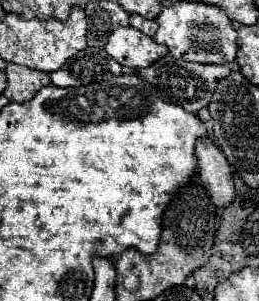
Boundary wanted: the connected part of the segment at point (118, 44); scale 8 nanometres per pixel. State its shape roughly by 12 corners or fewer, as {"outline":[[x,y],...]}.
{"outline":[[127,25],[109,35],[105,51],[129,69],[167,53]]}

